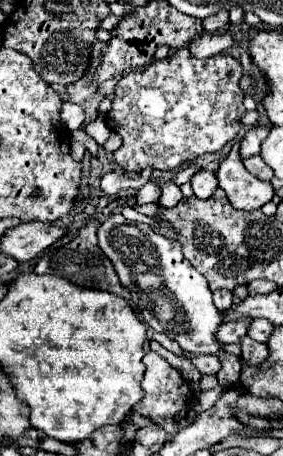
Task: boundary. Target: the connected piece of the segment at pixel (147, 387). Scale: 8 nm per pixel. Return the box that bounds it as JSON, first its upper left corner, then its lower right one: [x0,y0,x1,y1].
[133,352,193,436]

